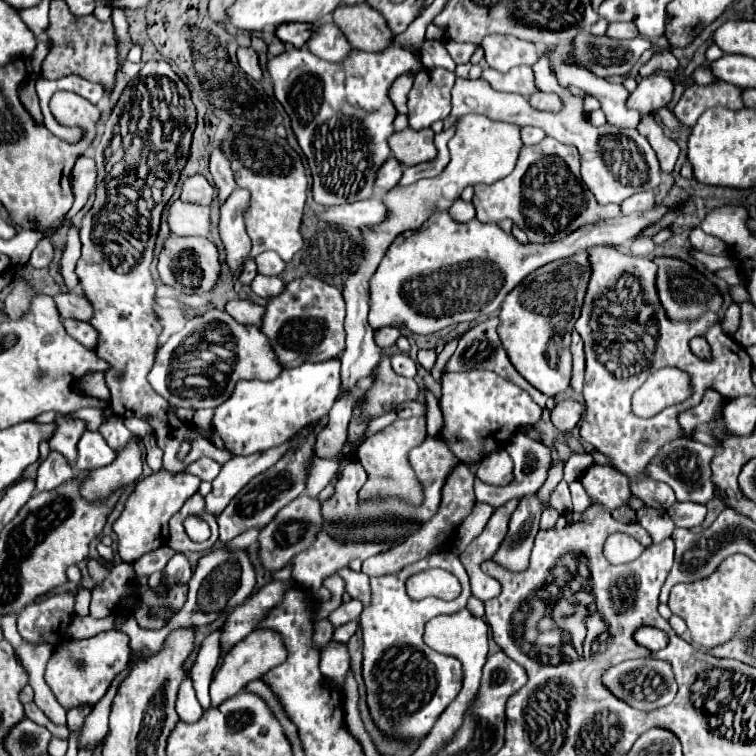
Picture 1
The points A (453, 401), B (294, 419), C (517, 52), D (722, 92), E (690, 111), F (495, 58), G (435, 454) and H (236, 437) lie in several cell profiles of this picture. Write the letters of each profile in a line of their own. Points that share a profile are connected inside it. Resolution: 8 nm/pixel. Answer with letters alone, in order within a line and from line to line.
A
B H
C F
D E
G

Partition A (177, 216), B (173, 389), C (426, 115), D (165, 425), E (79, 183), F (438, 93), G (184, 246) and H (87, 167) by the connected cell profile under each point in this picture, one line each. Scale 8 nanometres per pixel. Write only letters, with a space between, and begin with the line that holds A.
A
B
C F
D
E H
G

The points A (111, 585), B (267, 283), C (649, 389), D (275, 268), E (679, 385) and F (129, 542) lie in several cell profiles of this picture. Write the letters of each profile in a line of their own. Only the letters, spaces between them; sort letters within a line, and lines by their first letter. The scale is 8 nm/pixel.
A
B
C E
D
F

